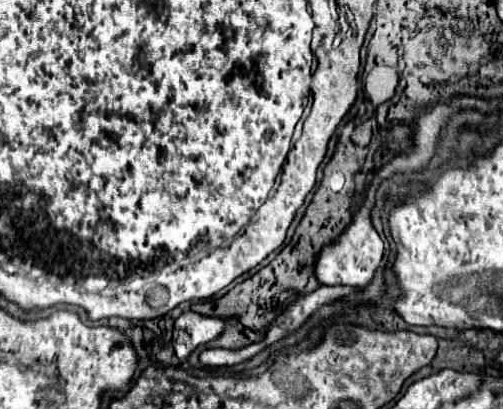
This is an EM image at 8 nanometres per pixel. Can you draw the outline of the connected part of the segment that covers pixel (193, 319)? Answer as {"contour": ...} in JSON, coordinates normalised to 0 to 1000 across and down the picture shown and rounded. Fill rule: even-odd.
{"contour":[[[364,763],[344,792],[344,846],[356,880],[368,880],[396,841],[427,831],[451,787],[419,773],[400,773],[388,763]]]}

